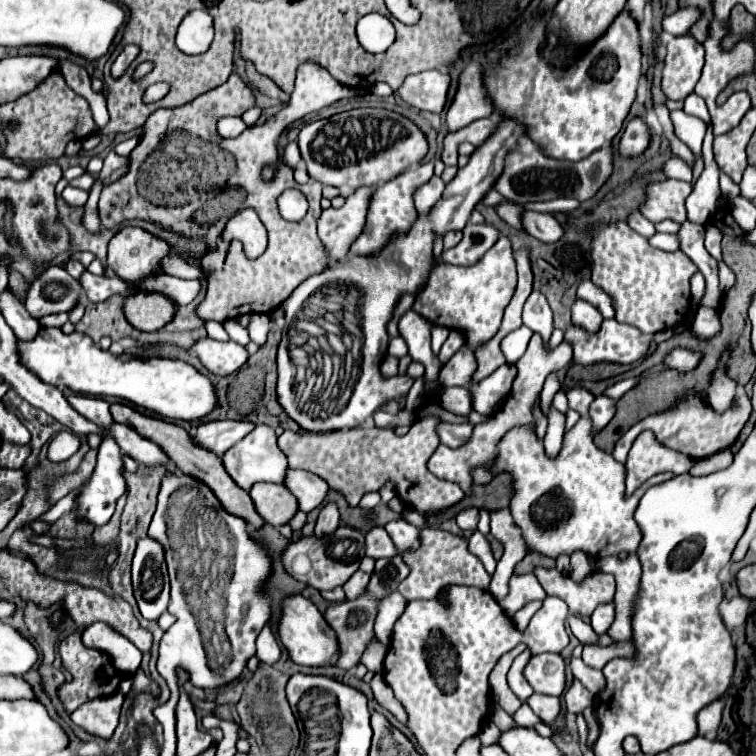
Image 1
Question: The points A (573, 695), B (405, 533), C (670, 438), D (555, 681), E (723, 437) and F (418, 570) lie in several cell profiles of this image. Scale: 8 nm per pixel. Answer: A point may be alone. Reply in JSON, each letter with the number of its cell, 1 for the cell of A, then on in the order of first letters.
{"A":1,"B":2,"C":3,"D":4,"E":3,"F":5}

